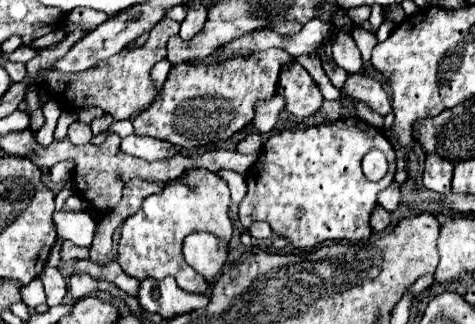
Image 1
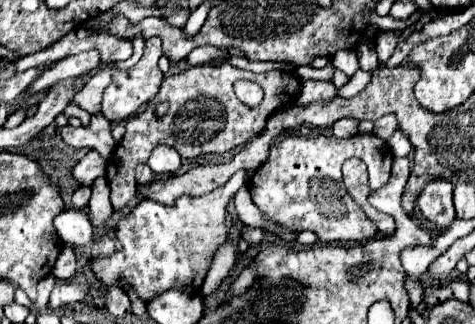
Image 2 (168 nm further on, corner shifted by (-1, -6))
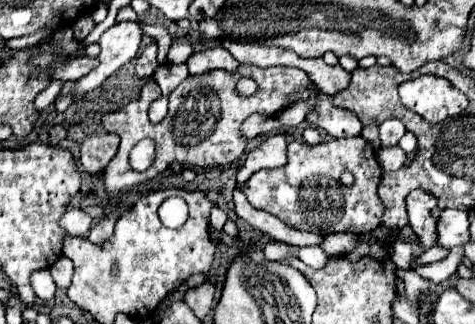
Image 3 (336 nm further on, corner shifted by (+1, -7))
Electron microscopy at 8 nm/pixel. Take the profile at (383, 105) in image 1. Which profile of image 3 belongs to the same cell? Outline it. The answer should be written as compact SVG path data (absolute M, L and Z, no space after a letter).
M387 119L379 125L379 137L381 137L381 147L391 147L397 145L399 139L405 135L405 125L399 119Z

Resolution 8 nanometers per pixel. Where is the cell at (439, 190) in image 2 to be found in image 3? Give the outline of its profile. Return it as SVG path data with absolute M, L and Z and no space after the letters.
M411 191L407 195L407 215L413 233L419 239L423 251L435 245L435 223L437 219L431 217L431 209L435 207L435 197L427 195L425 191Z

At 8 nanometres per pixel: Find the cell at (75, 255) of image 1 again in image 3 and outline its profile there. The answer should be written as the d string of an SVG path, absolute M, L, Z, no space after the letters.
M61 255L61 257L57 259L57 263L49 267L49 273L53 275L55 285L65 289L65 287L69 287L69 285L71 285L71 277L73 277L73 263L71 263L65 255Z

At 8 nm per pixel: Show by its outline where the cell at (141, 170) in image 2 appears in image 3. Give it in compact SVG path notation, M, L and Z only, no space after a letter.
M143 139L139 141L135 147L133 147L133 153L131 153L131 165L135 171L145 171L153 159L155 159L155 145L151 143L151 139Z

